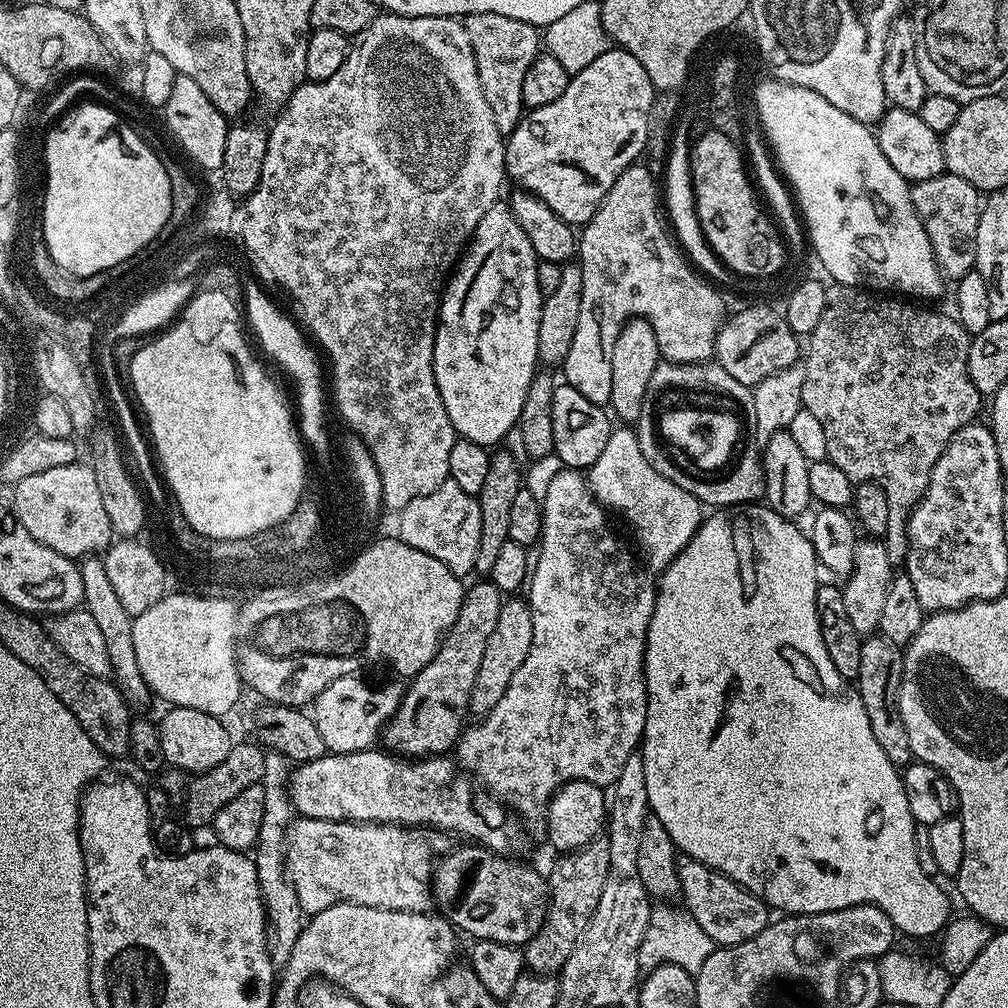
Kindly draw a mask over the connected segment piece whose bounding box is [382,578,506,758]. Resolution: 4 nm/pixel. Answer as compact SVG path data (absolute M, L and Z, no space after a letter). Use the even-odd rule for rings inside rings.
M480 578L477 584L467 585L464 601L461 602L461 609L458 610L457 620L454 622L451 631L443 637L433 660L416 676L411 677L410 683L404 689L404 697L398 706L398 710L384 726L382 744L389 753L399 754L404 758L427 758L443 756L455 749L466 728L464 715L469 715L470 712L474 678L478 678L478 666L482 666L482 654L486 650L486 638L490 638L495 624L498 623L498 610L502 610L505 599L505 593L500 592L498 586L492 584L491 579Z

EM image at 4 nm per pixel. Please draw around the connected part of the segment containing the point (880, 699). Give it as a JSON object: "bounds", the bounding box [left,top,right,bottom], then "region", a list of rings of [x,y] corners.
{"bounds":[858,634,914,766],"region":[[[873,634],[861,643],[860,649],[862,650],[862,666],[860,667],[858,691],[862,698],[862,706],[866,706],[866,718],[870,718],[870,730],[874,730],[874,739],[877,740],[878,746],[882,746],[886,758],[890,758],[892,764],[907,766],[914,760],[910,750],[910,738],[906,738],[906,726],[902,726],[902,718],[890,699],[895,697],[900,686],[902,670],[904,669],[904,648],[894,643],[893,640],[886,639],[885,636]]]}

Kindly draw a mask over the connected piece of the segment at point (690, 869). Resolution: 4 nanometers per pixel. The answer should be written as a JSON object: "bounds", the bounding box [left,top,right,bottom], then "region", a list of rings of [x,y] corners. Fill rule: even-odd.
{"bounds":[678,859,770,948],"region":[[[681,859],[678,864],[679,895],[684,896],[683,907],[691,918],[709,935],[716,946],[729,948],[753,940],[770,923],[770,909],[760,897],[746,891],[728,876],[715,872],[702,862]]]}

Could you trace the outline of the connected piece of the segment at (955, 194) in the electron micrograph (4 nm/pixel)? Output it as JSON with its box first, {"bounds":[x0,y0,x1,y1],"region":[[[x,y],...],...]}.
{"bounds":[911,171,982,281],"region":[[[945,171],[943,176],[915,181],[911,190],[914,210],[926,230],[926,238],[930,238],[941,272],[949,281],[961,280],[976,266],[982,193],[970,186],[966,178],[958,178],[949,171]]]}

